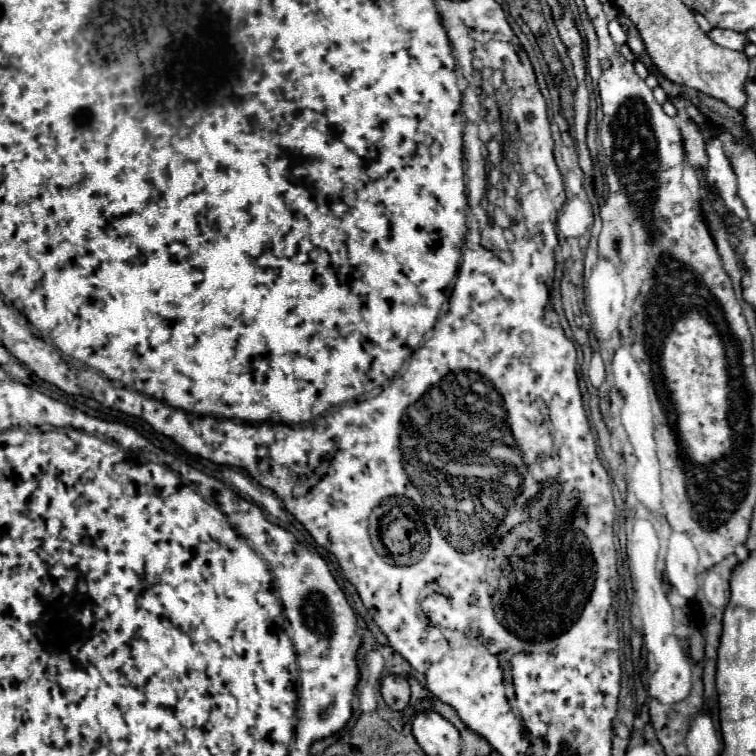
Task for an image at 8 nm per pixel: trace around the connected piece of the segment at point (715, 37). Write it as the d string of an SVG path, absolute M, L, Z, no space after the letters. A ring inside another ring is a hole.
M712 29L710 39L726 49L734 49L734 51L744 51L744 47L750 43L748 37L744 33L736 33L736 31L726 31L726 29Z

